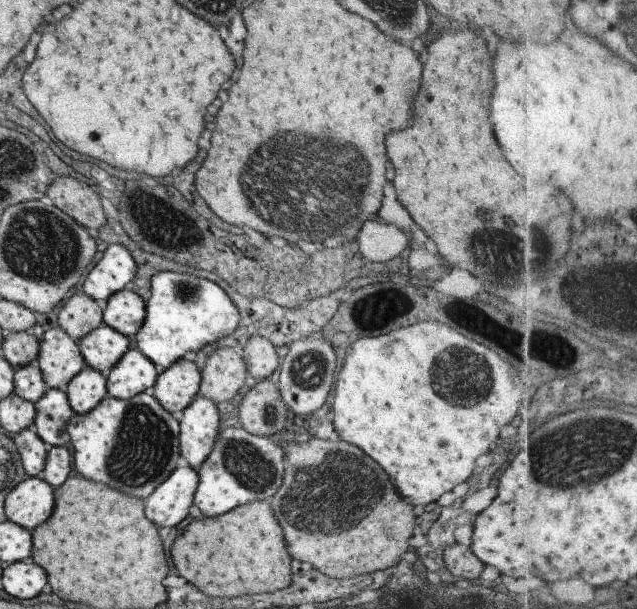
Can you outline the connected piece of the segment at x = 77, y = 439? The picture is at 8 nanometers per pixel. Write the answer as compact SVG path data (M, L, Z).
M145 392L129 399L117 399L108 395L86 414L74 413L67 422L67 432L74 448L73 466L81 477L107 484L111 488L139 498L150 496L165 482L175 471L177 460L181 458L178 417L169 414L154 396L149 396Z

